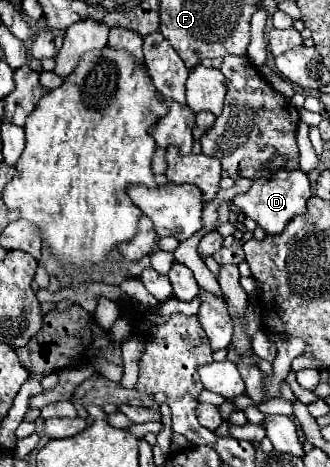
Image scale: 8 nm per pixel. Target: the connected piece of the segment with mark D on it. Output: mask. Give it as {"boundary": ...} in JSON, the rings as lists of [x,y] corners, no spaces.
{"boundary":[[[281,168],[277,172],[273,172],[269,178],[259,178],[253,182],[251,190],[245,192],[245,194],[239,194],[233,198],[233,204],[237,208],[243,208],[245,216],[253,218],[267,234],[279,234],[287,222],[297,216],[297,214],[303,214],[305,212],[305,202],[307,198],[311,198],[311,186],[309,186],[309,176],[295,168],[295,170],[287,170],[287,168]]]}

